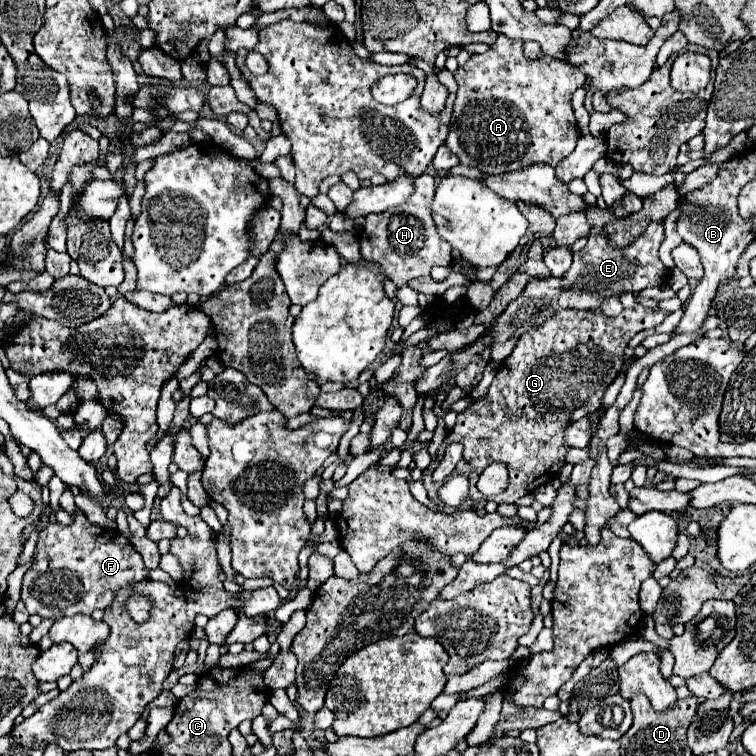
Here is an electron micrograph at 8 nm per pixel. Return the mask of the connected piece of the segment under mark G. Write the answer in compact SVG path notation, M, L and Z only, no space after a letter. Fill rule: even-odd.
M640 304L632 310L622 310L622 314L614 318L590 310L564 310L556 312L542 326L526 332L514 352L498 368L488 396L458 416L458 426L448 432L438 450L440 462L448 444L454 444L456 438L456 442L464 446L462 460L452 472L452 476L464 474L470 480L470 498L462 506L472 510L478 500L486 500L486 496L478 492L476 482L482 470L492 462L504 462L510 472L506 490L492 498L498 504L514 504L538 486L552 482L558 474L556 468L566 464L566 426L600 410L606 388L624 366L628 342L638 332L658 326L666 316L668 314L658 308L644 308Z

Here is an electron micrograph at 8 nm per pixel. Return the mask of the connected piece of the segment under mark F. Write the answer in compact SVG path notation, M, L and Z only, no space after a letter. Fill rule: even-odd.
M76 512L70 526L50 522L38 534L36 562L24 574L20 596L30 614L56 620L60 616L92 614L98 608L106 610L120 588L136 586L146 578L148 568L128 538L118 530L94 526L82 512Z

